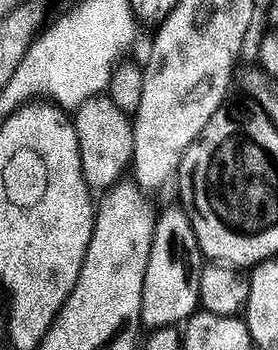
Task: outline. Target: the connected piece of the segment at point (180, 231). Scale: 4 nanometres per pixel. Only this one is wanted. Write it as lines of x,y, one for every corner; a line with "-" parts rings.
187,224
154,228
146,276
142,280
142,308
140,320
145,327
170,326
183,323
198,309
198,280
206,259
194,236
194,228

